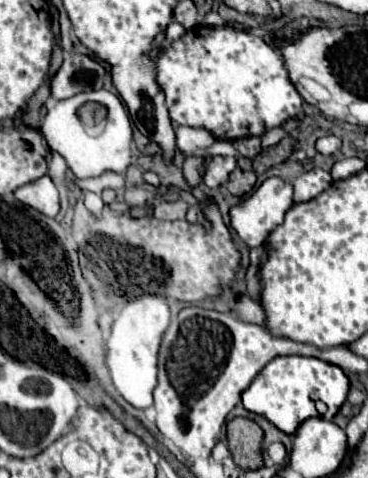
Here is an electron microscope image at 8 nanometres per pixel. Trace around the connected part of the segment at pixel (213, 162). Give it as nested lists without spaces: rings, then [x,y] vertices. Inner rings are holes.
[[[209,156],[205,160],[205,174],[203,182],[209,188],[219,188],[227,182],[229,174],[237,168],[237,158],[227,158],[227,156]]]

